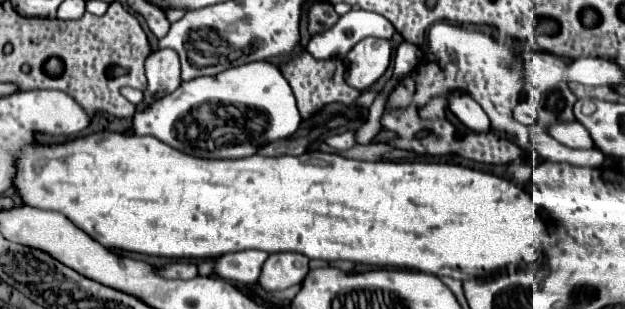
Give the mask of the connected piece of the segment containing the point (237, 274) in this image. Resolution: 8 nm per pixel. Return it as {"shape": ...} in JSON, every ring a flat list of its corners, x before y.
{"shape":[[261,250,229,252,215,260,213,274,219,278,225,278,225,280,241,282,241,284,255,284,267,256,269,254,261,252]]}

